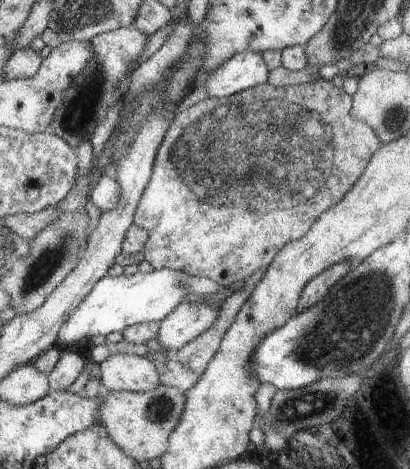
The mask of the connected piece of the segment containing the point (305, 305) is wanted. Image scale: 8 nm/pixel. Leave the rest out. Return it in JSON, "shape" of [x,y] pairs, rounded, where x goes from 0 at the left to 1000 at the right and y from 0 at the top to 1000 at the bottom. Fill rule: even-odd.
{"shape":[[[834,557],[798,571],[763,595],[756,595],[756,601],[749,601],[746,610],[737,616],[729,650],[724,652],[720,670],[732,670],[751,661],[759,652],[776,648],[780,642],[788,644],[805,623],[805,616],[832,593],[839,593],[856,571],[859,567],[854,569],[844,557]]]}

